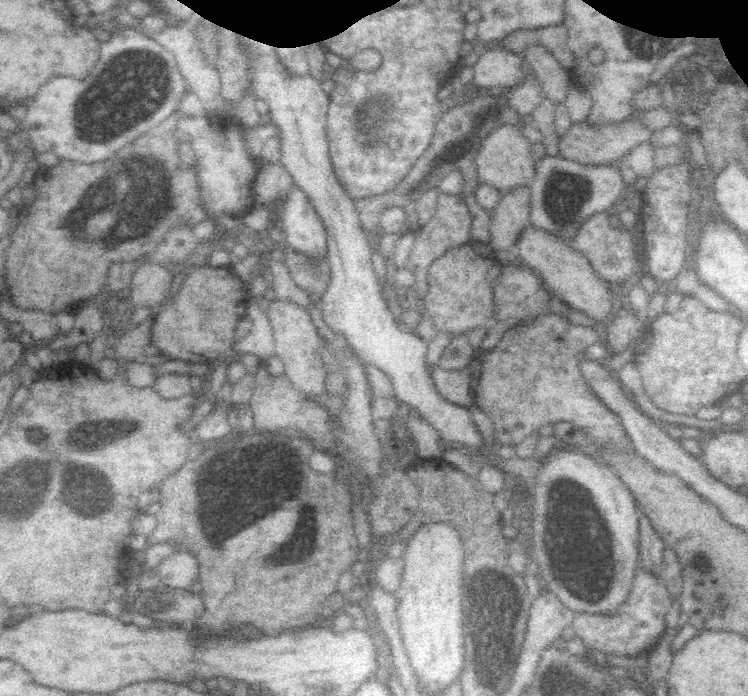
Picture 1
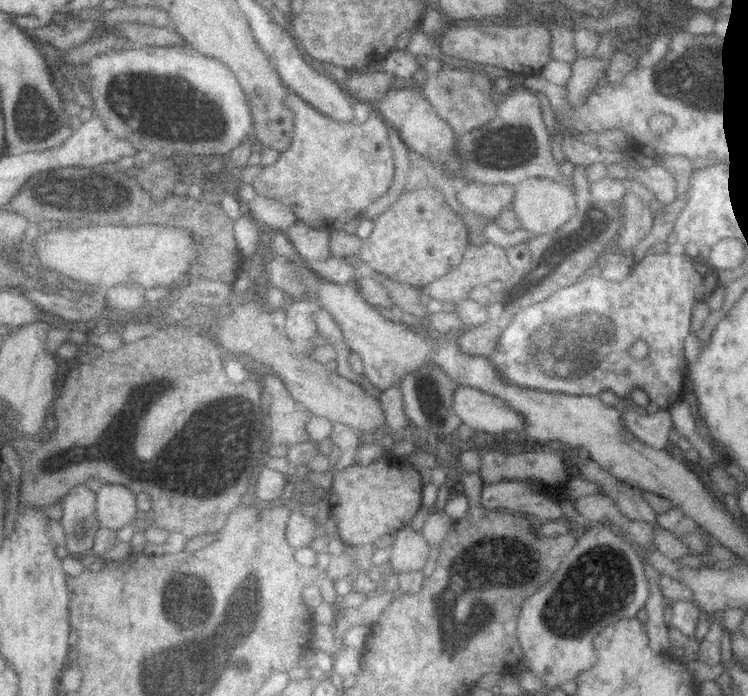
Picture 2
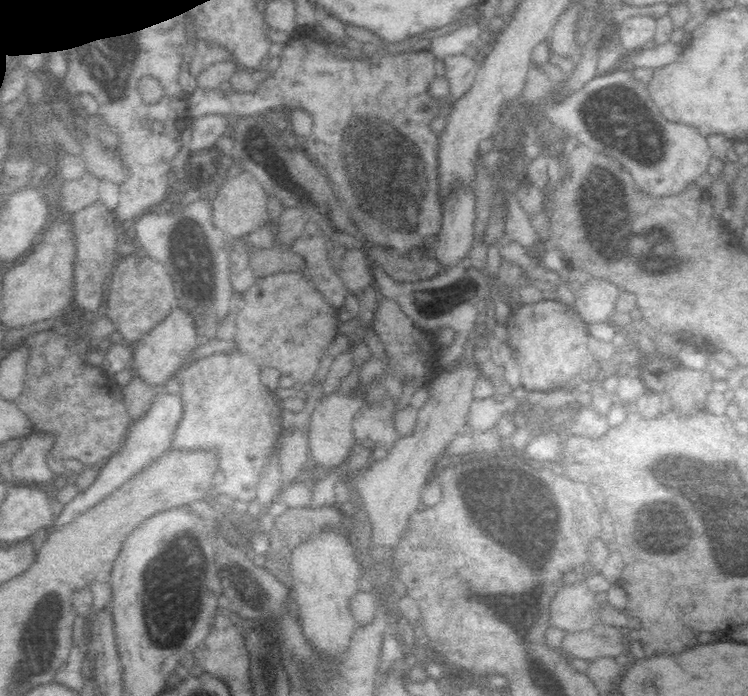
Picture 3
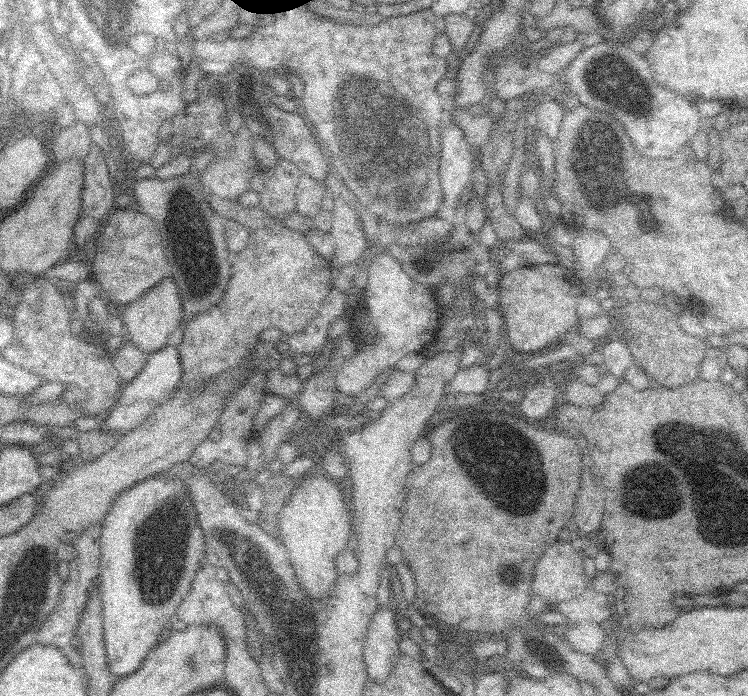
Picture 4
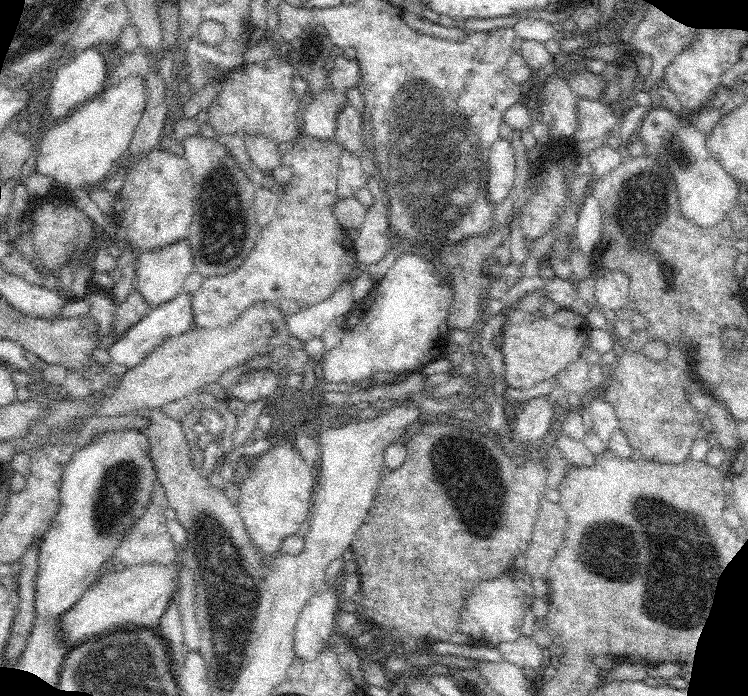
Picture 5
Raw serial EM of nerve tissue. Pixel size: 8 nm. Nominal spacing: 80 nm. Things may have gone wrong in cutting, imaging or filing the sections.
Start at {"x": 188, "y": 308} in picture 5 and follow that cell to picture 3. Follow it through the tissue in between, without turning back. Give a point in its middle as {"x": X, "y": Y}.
{"x": 150, "y": 437}

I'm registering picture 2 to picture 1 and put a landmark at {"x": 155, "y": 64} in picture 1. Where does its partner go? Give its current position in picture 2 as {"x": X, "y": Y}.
{"x": 619, "y": 564}

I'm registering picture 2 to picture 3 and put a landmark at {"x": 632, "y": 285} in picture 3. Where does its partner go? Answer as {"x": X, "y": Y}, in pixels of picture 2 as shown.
{"x": 432, "y": 586}

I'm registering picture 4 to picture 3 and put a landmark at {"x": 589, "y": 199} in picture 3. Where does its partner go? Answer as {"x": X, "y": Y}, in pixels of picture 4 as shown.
{"x": 584, "y": 163}

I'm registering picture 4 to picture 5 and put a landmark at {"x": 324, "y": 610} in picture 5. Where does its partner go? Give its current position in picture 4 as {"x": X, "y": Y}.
{"x": 388, "y": 614}

